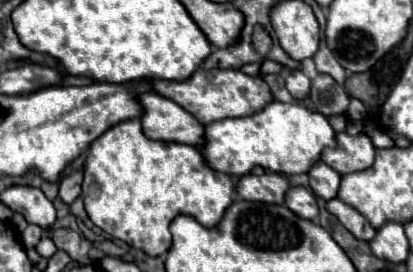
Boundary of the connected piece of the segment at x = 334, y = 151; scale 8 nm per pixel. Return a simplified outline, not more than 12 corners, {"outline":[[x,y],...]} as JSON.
{"outline":[[338,132],[324,164],[342,176],[372,166],[376,152],[366,134]]}

